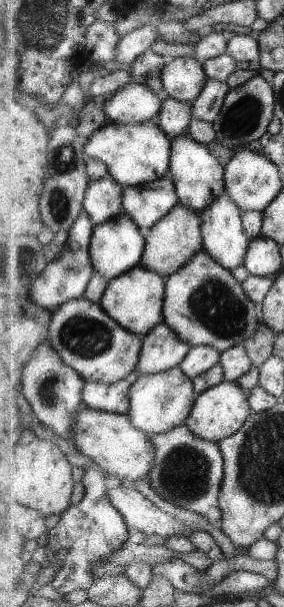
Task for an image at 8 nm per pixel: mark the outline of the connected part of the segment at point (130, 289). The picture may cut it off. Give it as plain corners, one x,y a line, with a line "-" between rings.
138,265
131,271
112,279
103,294
101,307
123,327
130,332
144,335
154,330
156,325
164,322
162,307
166,298
165,278
145,265

